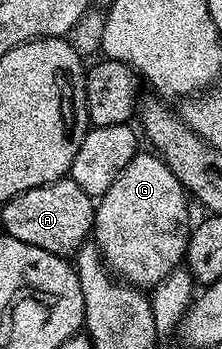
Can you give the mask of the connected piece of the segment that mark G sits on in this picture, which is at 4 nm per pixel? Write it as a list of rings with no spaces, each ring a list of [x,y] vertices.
[[[137,151],[126,170],[114,178],[114,186],[99,197],[94,225],[95,239],[107,263],[144,290],[155,289],[175,268],[181,267],[194,227],[194,219],[188,213],[190,196],[184,184],[178,182],[164,160],[148,152]]]

